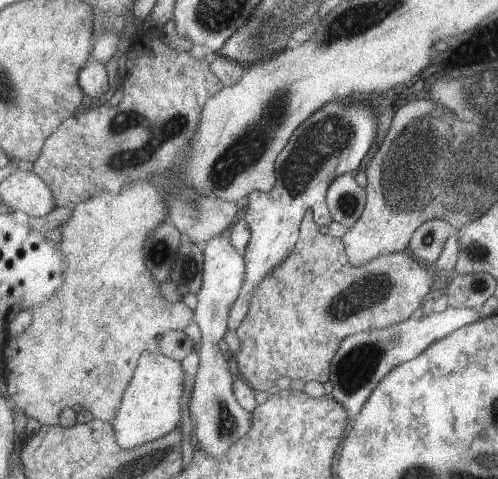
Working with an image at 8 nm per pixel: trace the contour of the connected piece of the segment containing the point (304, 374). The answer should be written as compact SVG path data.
M309 215L301 224L300 242L285 264L281 264L253 296L252 307L244 323L236 330L240 350L233 354L238 372L257 391L271 393L275 382L282 376L301 380L303 383L317 380L330 381L330 366L337 350L347 336L368 330L389 328L419 315L425 304L425 296L446 279L439 279L432 266L419 261L413 252L398 252L379 256L377 260L357 266L349 260L344 240L329 234L321 234L314 217Z

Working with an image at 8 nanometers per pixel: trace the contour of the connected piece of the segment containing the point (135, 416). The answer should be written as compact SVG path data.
M145 352L141 356L140 363L133 374L132 383L125 390L124 399L121 400L121 410L117 411L117 416L112 422L116 429L117 442L124 449L155 442L179 426L183 415L181 398L185 391L185 376L187 375L181 361L169 358L162 353Z

